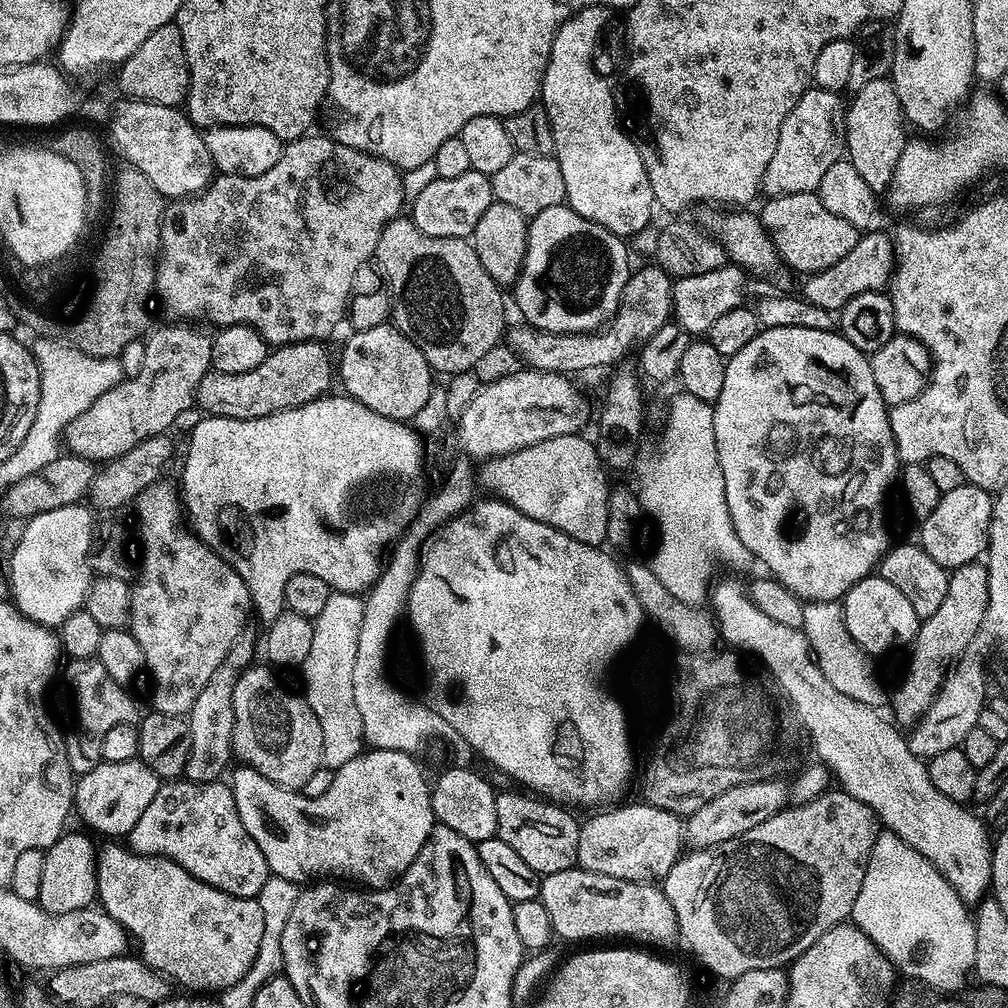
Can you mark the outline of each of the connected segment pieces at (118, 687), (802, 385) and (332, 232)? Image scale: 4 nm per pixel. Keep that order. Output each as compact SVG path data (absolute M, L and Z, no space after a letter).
M69 659L62 668L62 680L68 683L72 691L72 704L76 707L76 724L80 727L80 733L71 737L68 761L73 773L77 777L84 776L95 764L101 763L100 747L102 738L113 726L123 724L136 724L142 712L136 709L136 700L128 693L129 689L123 684L114 682L106 666L98 659L74 660Z
M778 326L777 328L763 329L757 336L750 338L750 342L746 342L746 346L742 346L742 350L738 350L738 354L727 357L726 378L722 378L722 390L719 391L718 398L712 404L712 413L714 414L714 446L718 450L718 466L722 466L722 478L726 486L726 506L732 519L732 529L738 534L742 546L746 546L746 550L750 550L752 557L757 561L761 560L772 571L769 573L782 586L795 593L804 602L811 602L813 600L839 601L858 581L864 579L866 576L873 575L874 569L879 565L880 559L884 557L885 552L890 547L888 528L884 525L884 499L887 498L888 491L894 488L894 485L897 483L898 469L901 467L902 461L896 454L896 443L894 442L894 436L890 430L890 422L888 421L889 409L884 403L882 394L878 394L878 385L874 383L872 362L866 353L858 350L858 346L850 346L850 342L846 342L846 338L836 330L830 332L826 330L806 330L802 326Z
M309 134L299 140L289 140L280 149L278 162L266 170L266 174L257 176L217 175L212 183L195 196L177 199L167 205L164 222L160 225L160 255L156 261L156 290L169 317L179 318L184 322L204 322L209 320L215 326L226 324L245 324L258 334L269 346L297 344L307 340L323 341L336 328L336 323L345 319L348 311L348 298L352 294L354 274L375 257L376 247L382 230L391 220L401 215L400 207L405 207L404 178L401 169L386 163L382 158L354 150L354 146L342 146L342 142L333 140L327 134Z

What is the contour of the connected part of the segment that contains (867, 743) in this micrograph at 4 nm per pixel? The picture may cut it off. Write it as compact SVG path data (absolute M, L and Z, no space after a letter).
M724 580L713 587L710 592L711 615L714 617L718 636L721 641L733 644L744 652L753 652L764 663L766 671L772 675L774 683L780 687L782 695L788 699L794 715L800 719L802 727L808 731L812 739L812 748L816 751L815 759L828 769L839 787L850 794L858 802L867 804L868 809L876 816L877 821L887 831L893 832L906 846L918 850L931 864L939 870L954 886L954 890L964 899L964 903L975 906L989 891L992 883L992 849L993 841L988 840L990 829L979 815L976 816L959 800L946 798L934 782L930 782L927 763L915 756L908 745L905 733L891 719L883 720L877 709L870 704L863 704L848 695L842 694L828 681L826 674L816 664L812 647L808 645L803 631L790 626L782 626L782 622L774 622L770 614L763 612L755 600L736 580Z

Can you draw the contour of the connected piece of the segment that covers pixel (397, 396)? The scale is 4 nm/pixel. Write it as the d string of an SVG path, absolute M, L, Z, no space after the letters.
M391 323L379 324L370 330L352 332L349 337L340 352L340 360L338 356L338 380L339 383L340 380L344 383L343 391L358 402L362 402L362 406L374 410L374 414L382 414L391 420L411 421L434 391L432 385L434 373L426 362L422 350Z

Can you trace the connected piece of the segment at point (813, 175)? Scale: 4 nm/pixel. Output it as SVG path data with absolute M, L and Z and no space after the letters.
M809 87L802 98L798 98L798 106L786 114L786 122L782 122L782 130L778 130L778 147L770 157L770 166L766 166L762 185L765 197L816 192L819 189L826 170L830 170L834 162L845 159L845 111L845 97L825 88Z

